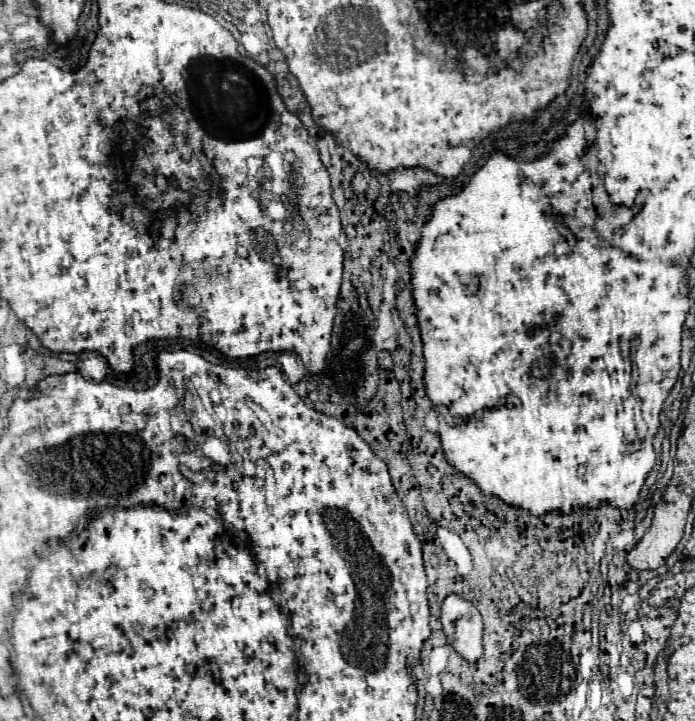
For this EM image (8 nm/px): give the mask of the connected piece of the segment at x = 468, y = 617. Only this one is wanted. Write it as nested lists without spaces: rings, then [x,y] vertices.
[[[448,595],[442,603],[440,623],[454,651],[468,665],[476,665],[482,657],[482,617],[476,605],[460,595]]]

